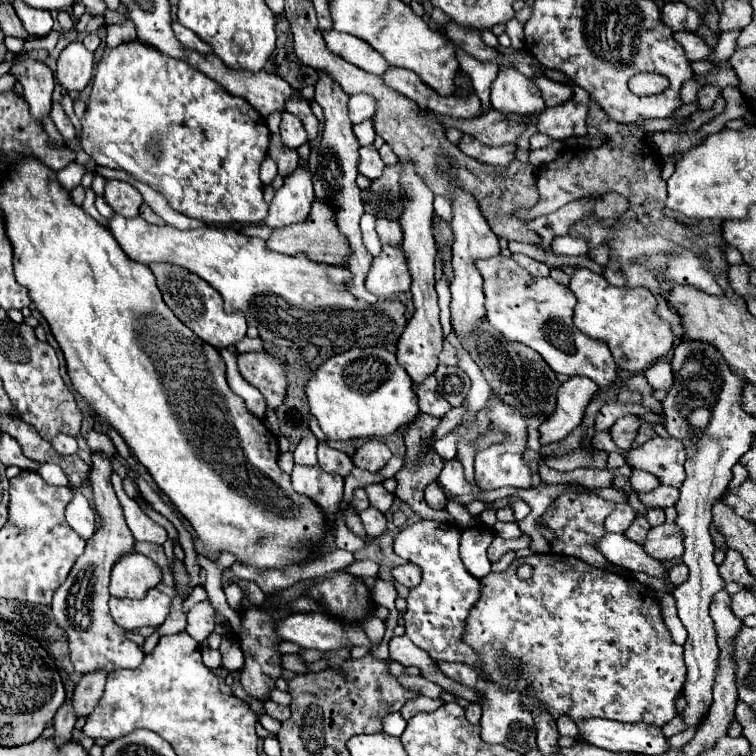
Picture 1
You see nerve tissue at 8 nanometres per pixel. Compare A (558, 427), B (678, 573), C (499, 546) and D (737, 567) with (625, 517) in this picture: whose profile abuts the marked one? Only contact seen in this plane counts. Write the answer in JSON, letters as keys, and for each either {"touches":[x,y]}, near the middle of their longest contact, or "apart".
{"A":"apart","B":"apart","C":"apart","D":"apart"}

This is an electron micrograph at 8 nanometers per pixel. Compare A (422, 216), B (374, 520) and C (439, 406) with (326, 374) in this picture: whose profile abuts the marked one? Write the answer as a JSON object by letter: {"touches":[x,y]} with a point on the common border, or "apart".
{"A":{"touches":[404,370]},"B":"apart","C":{"touches":[417,399]}}

